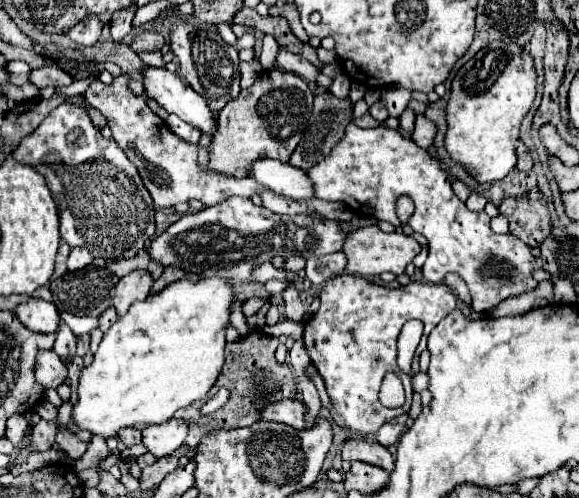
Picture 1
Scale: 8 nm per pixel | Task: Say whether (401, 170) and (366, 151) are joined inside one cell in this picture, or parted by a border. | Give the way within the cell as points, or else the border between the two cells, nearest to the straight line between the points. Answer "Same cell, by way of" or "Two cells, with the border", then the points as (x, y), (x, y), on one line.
Same cell, by way of (385, 159)

